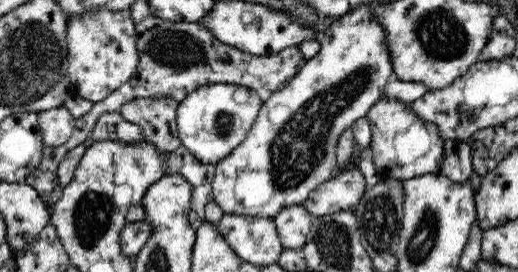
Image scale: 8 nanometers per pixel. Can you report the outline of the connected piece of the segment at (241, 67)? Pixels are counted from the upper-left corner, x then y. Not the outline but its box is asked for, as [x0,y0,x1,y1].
[25,16,304,209]

